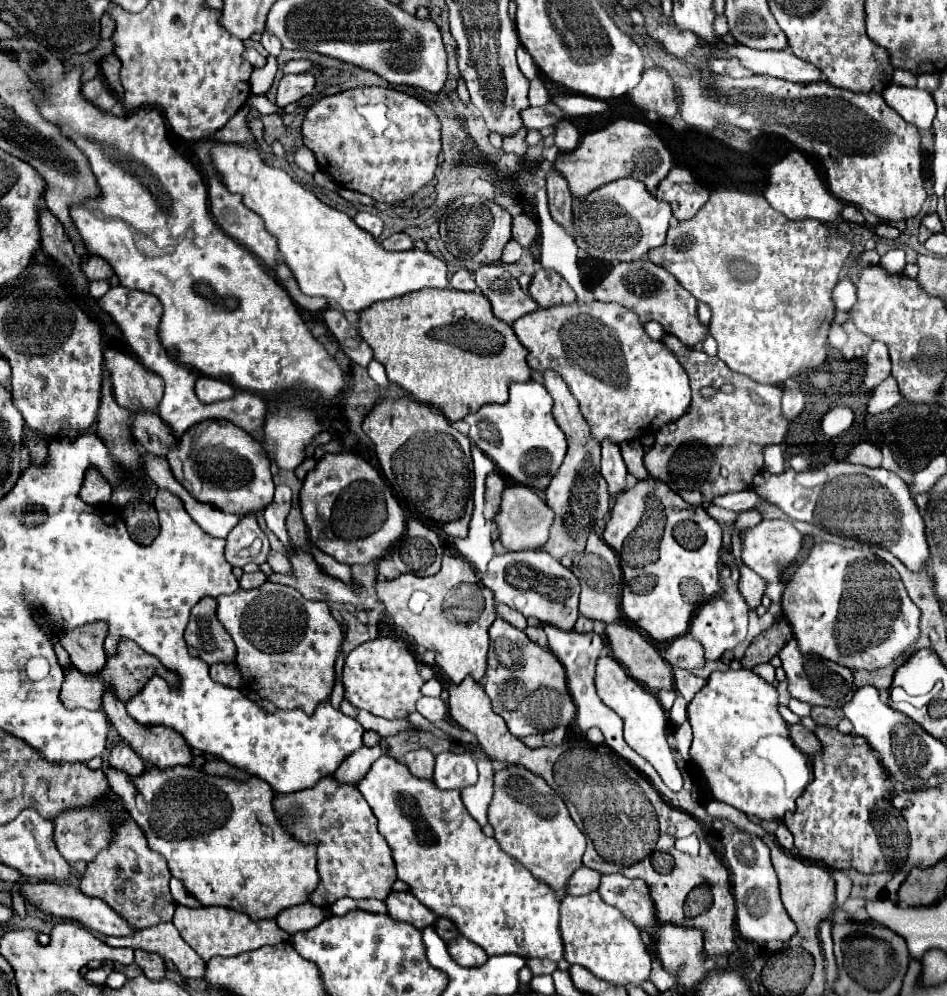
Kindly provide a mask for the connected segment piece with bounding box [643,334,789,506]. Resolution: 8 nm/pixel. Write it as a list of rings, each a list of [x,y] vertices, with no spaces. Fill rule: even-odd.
[[[665,334],[663,342],[677,354],[689,374],[693,396],[699,396],[699,402],[695,400],[691,410],[679,420],[659,428],[653,448],[643,458],[645,468],[653,478],[667,482],[673,492],[693,506],[711,502],[715,496],[727,492],[751,488],[755,474],[763,472],[763,450],[771,444],[783,444],[787,434],[789,422],[781,414],[783,390],[735,374],[717,356],[711,358],[703,350],[689,348],[671,334]],[[705,386],[711,386],[715,396],[703,398],[699,392]]]

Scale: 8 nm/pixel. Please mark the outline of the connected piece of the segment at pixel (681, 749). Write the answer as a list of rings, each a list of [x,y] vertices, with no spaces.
[[[683,722],[677,732],[675,732],[675,748],[679,752],[679,756],[689,762],[691,756],[689,756],[689,746],[691,746],[691,726],[689,722]]]

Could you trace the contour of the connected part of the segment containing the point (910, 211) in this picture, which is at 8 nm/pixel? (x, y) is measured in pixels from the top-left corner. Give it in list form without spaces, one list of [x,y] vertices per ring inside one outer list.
[[[715,74],[711,78],[699,78],[699,76],[683,76],[683,78],[679,78],[677,80],[677,96],[679,96],[679,114],[693,128],[713,130],[717,126],[735,126],[735,128],[741,128],[741,130],[761,130],[761,132],[767,132],[767,134],[777,134],[777,136],[787,138],[799,150],[813,150],[823,160],[823,166],[827,170],[827,186],[829,186],[831,194],[841,202],[849,202],[849,204],[855,204],[857,208],[869,210],[871,214],[875,214],[883,222],[887,222],[887,220],[909,220],[909,218],[919,214],[921,206],[927,200],[927,192],[923,188],[923,178],[921,178],[921,146],[919,146],[921,136],[919,136],[919,130],[915,126],[907,124],[893,108],[889,108],[879,92],[867,92],[867,94],[863,94],[863,92],[847,92],[847,90],[835,88],[835,86],[831,86],[827,82],[797,84],[797,82],[789,82],[789,80],[781,80],[781,78],[773,78],[773,76],[749,76],[749,78],[735,80],[735,78],[727,76],[727,74]]]

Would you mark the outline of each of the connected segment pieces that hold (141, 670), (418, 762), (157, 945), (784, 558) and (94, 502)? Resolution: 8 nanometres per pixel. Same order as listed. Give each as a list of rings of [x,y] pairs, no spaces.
[[[121,640],[115,658],[107,658],[107,672],[103,672],[103,680],[111,680],[119,700],[125,702],[127,696],[135,694],[153,674],[167,678],[171,684],[177,682],[177,676],[163,668],[156,657],[139,650],[131,640]]]
[[[425,748],[411,750],[411,752],[405,754],[403,762],[409,768],[409,772],[413,772],[417,778],[431,780],[433,768],[435,768],[435,756],[429,750],[425,750]]]
[[[163,922],[151,928],[139,930],[137,936],[123,936],[123,938],[105,936],[105,942],[113,948],[143,948],[143,950],[155,952],[161,958],[171,960],[177,972],[189,980],[191,978],[201,980],[205,974],[207,964],[193,948],[187,946],[187,942],[181,938],[173,922]]]
[[[761,520],[757,526],[741,530],[739,532],[741,540],[741,562],[755,570],[761,578],[767,580],[767,596],[775,602],[781,600],[783,594],[783,584],[781,584],[781,572],[797,558],[803,534],[789,522],[789,520]]]
[[[87,472],[83,488],[79,492],[81,500],[91,504],[91,506],[99,506],[99,504],[107,504],[111,498],[111,486],[107,484],[107,480],[103,480],[103,476],[99,476],[99,472]]]

